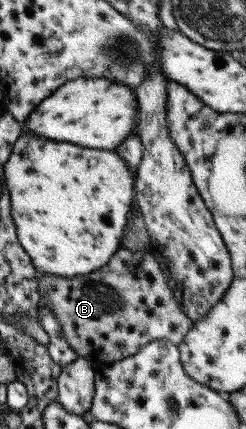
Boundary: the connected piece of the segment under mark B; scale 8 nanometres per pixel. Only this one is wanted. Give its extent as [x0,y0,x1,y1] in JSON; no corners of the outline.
[33,248,193,365]

